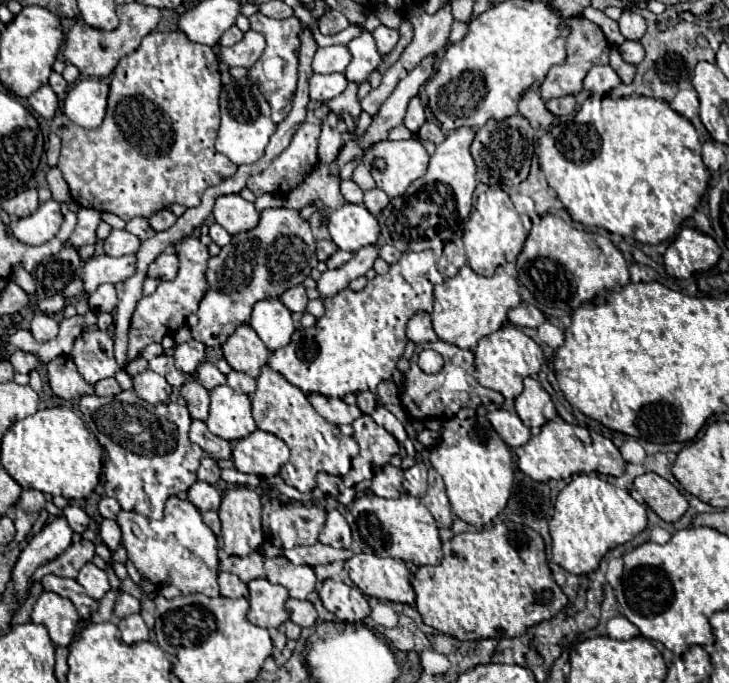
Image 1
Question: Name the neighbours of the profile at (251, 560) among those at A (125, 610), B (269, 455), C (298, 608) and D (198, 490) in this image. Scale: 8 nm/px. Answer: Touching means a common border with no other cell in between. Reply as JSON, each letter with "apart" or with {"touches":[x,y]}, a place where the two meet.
{"A":"apart","B":"apart","C":"apart","D":"apart"}

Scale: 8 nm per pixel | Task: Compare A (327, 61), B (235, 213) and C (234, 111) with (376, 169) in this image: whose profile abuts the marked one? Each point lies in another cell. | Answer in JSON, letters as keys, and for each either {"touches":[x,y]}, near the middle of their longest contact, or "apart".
{"A":"apart","B":"apart","C":"apart"}

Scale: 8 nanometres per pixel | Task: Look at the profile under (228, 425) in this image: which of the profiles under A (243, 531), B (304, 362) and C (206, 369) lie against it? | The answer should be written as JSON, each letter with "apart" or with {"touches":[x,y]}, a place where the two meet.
{"A":"apart","B":"apart","C":{"touches":[217,385]}}

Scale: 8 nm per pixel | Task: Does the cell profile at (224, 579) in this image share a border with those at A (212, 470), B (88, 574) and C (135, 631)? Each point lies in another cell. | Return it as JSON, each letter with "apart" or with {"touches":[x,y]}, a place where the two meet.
{"A":"apart","B":"apart","C":"apart"}

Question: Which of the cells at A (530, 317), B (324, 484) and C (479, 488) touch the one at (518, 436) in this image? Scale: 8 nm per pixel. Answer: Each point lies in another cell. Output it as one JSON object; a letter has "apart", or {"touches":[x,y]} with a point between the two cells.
{"A":"apart","B":"apart","C":{"touches":[498,433]}}

